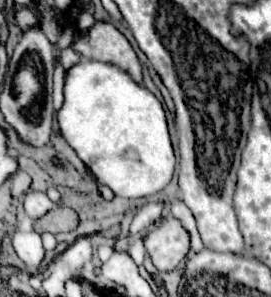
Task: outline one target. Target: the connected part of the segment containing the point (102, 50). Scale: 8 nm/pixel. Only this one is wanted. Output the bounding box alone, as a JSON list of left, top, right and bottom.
[71,21,143,83]

